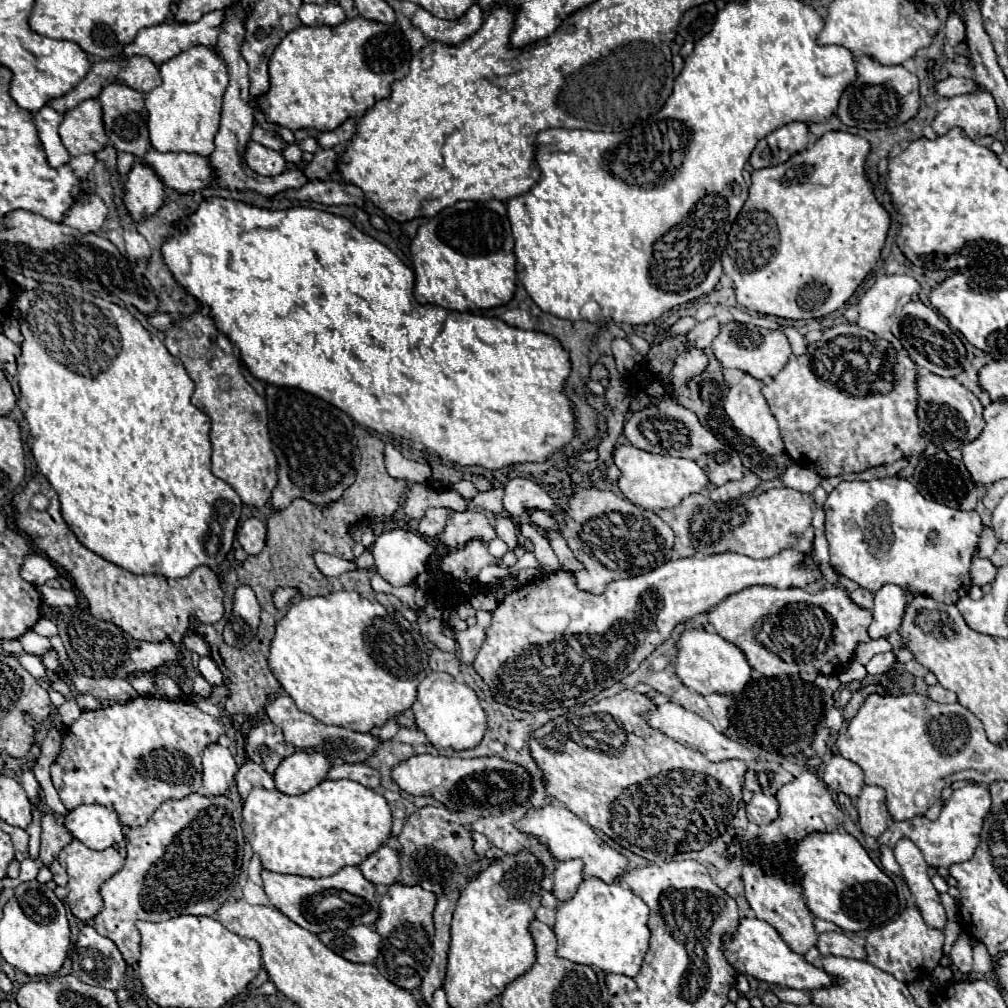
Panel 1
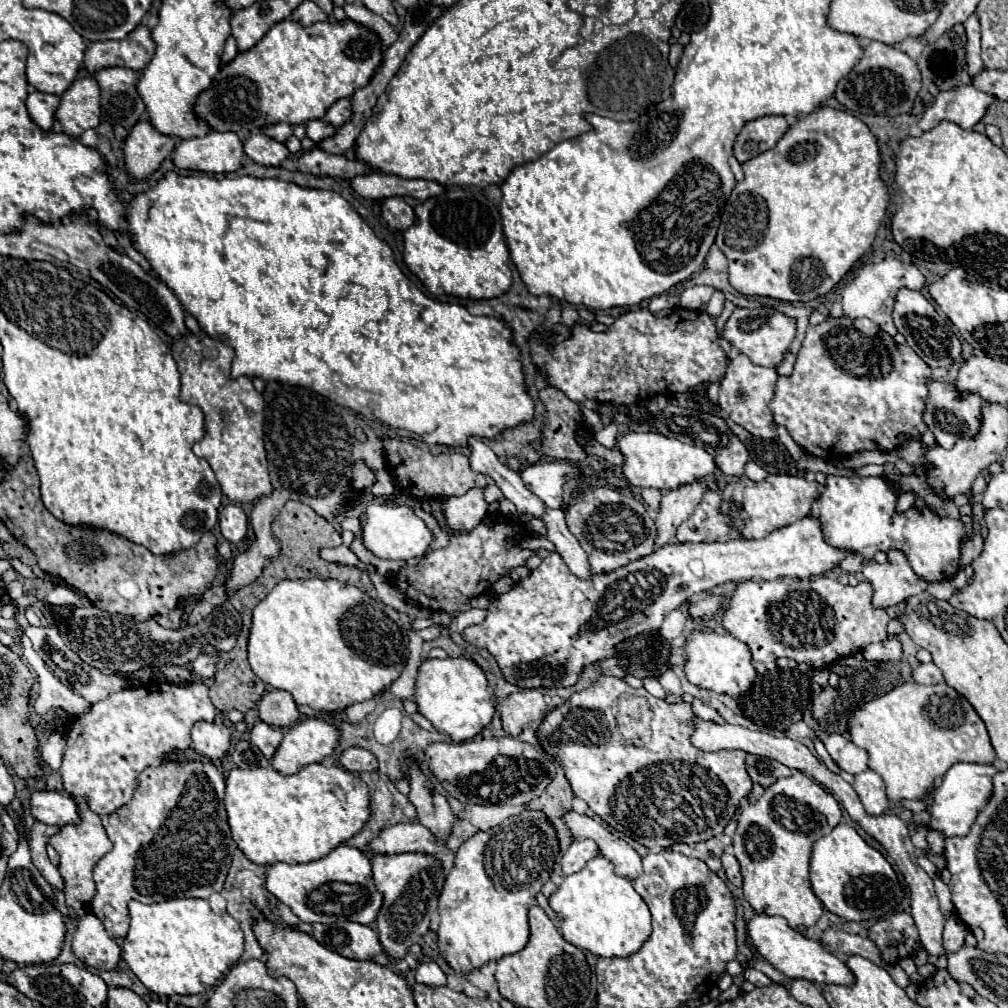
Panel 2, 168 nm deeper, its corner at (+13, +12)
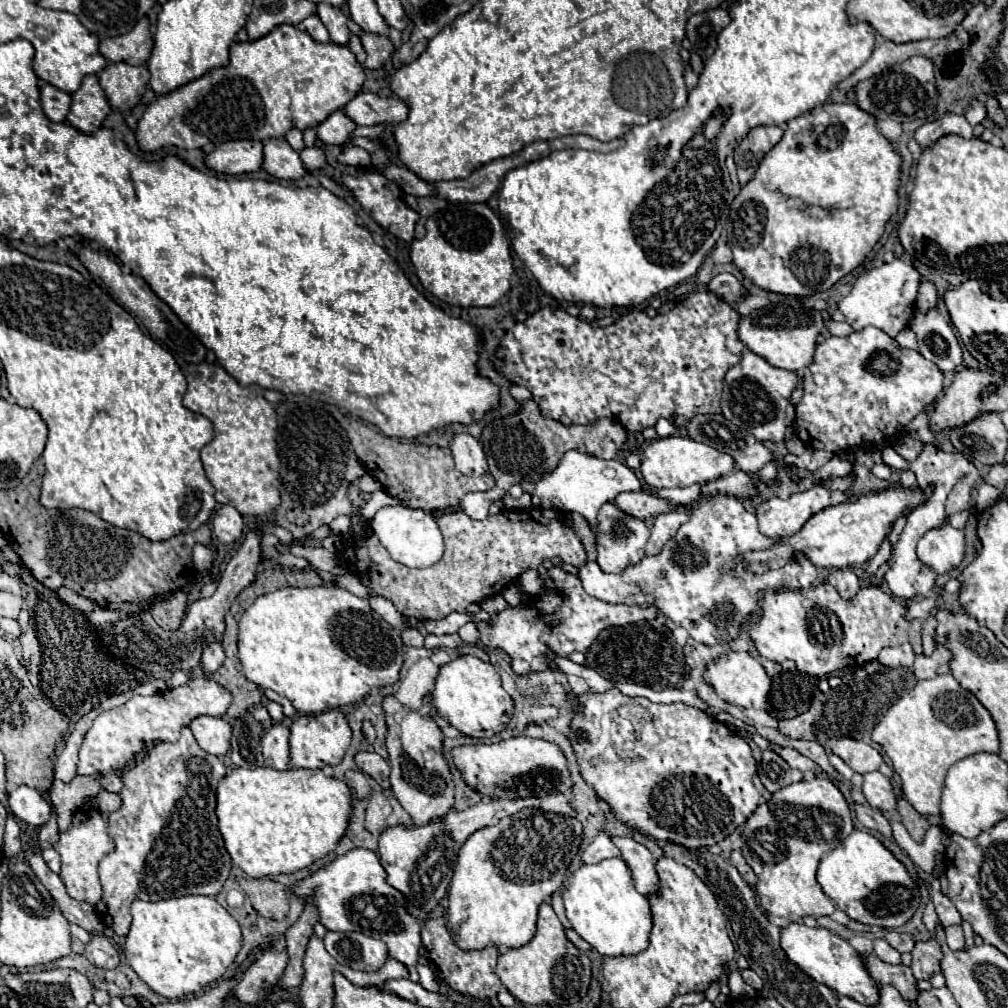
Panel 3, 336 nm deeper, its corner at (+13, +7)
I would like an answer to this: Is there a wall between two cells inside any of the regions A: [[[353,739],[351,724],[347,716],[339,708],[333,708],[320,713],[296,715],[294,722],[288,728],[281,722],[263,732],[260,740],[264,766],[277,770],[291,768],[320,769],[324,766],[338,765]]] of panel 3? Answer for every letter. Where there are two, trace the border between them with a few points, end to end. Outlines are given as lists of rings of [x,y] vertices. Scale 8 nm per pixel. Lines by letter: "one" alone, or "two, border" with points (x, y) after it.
A: two, border (289, 727), (288, 747), (290, 762), (293, 767)

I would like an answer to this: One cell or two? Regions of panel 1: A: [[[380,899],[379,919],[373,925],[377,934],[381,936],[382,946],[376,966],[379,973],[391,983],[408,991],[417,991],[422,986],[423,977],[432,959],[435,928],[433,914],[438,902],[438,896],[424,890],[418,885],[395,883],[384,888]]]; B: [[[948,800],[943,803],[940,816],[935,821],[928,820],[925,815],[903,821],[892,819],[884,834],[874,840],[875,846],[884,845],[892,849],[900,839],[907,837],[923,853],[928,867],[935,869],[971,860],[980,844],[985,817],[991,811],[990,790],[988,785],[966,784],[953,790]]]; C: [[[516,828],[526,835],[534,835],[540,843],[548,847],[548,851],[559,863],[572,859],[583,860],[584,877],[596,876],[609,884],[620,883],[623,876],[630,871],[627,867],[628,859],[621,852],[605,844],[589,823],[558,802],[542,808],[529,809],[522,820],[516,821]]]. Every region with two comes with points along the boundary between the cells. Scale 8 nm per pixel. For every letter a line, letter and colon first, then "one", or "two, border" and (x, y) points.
A: one
B: one
C: one

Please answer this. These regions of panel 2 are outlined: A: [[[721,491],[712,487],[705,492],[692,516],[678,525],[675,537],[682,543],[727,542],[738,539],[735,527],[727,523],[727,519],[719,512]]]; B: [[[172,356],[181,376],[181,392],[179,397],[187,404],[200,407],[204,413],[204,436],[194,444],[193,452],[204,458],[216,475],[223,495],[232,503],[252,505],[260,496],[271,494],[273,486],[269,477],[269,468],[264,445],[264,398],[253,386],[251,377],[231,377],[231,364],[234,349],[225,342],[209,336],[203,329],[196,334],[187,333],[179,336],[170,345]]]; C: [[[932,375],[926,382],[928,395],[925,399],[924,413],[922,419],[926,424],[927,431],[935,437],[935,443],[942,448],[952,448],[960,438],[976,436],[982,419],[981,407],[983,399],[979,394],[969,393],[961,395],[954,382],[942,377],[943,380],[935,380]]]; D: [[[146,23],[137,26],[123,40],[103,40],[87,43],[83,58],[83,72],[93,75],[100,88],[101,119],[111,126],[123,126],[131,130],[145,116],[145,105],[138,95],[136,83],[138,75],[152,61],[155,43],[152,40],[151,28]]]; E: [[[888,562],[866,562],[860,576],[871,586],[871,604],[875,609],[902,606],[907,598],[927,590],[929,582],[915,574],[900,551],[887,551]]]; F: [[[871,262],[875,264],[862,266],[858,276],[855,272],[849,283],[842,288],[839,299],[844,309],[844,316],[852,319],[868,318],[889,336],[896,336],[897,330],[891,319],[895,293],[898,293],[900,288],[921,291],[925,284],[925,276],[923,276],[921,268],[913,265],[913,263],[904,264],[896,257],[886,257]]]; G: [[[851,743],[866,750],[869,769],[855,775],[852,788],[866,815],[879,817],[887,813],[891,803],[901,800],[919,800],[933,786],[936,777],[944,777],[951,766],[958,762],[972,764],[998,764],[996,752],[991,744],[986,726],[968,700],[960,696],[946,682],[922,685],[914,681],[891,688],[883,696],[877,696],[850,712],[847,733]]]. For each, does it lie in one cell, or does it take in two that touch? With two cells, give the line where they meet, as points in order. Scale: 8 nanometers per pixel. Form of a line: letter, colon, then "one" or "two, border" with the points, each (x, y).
A: one
B: one
C: one
D: two, border (138, 73), (127, 67), (115, 65), (102, 67), (92, 74)
E: one
F: one
G: two, border (868, 769), (871, 769), (883, 781), (885, 784), (885, 795), (892, 801)

